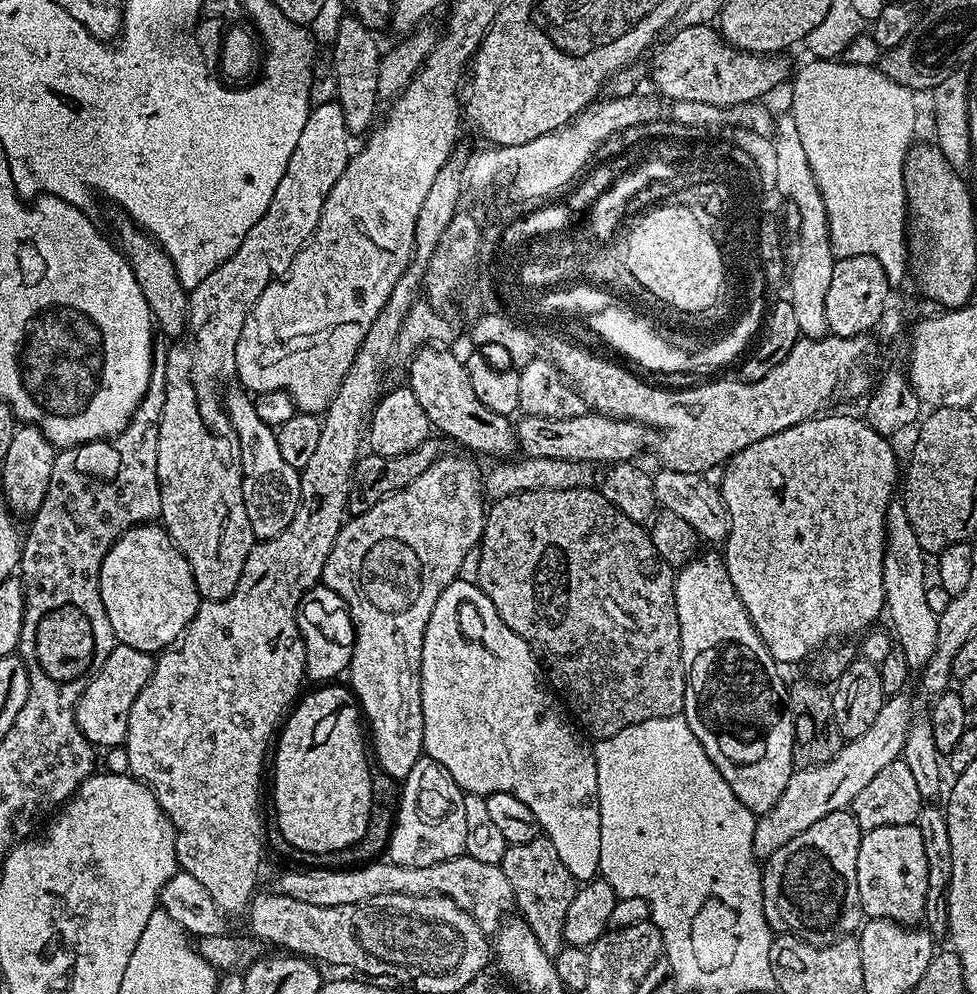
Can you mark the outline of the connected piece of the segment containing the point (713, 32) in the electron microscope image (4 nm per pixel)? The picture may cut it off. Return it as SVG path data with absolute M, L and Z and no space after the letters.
M711 23L677 27L677 32L659 45L660 53L652 60L652 80L661 92L661 97L669 96L669 101L685 100L686 102L706 102L714 109L728 108L732 104L750 103L764 98L767 92L772 92L784 79L787 81L788 64L780 54L757 54L744 52L728 43Z

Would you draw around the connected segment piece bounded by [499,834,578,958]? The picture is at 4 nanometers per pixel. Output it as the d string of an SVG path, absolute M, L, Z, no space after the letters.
M543 834L534 838L534 842L509 844L499 866L502 874L506 874L506 882L510 882L514 908L519 919L528 924L546 955L555 958L566 946L566 914L570 910L570 902L574 902L578 881L572 877L570 870L566 870L566 862L558 858L554 842L550 842Z

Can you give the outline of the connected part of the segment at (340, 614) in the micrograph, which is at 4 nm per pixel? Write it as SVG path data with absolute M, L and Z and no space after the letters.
M321 582L301 598L300 609L296 611L296 621L300 637L304 639L307 679L332 682L339 672L347 673L356 641L356 631L352 616L348 613L348 603Z

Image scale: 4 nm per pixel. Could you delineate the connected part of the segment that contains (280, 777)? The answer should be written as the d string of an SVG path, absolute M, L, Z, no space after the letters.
M336 686L317 687L320 688L317 692L310 693L308 697L305 695L303 699L289 711L282 725L282 731L278 736L280 745L278 745L277 748L275 745L274 748L274 756L276 752L276 816L274 816L274 822L282 830L282 838L286 838L286 842L290 842L290 846L294 846L303 852L337 852L343 848L350 847L351 844L358 843L362 838L362 834L366 834L368 819L374 807L374 801L372 801L372 772L368 769L370 756L366 751L365 733L364 736L360 733L360 724L362 728L360 705L355 695L353 695L347 687L344 687L345 689L332 687Z

